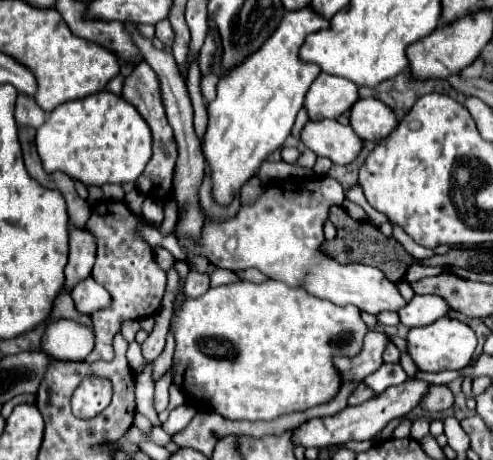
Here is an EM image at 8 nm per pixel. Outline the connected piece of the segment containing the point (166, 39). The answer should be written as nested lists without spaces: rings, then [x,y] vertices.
[[[168,19],[156,23],[156,37],[158,37],[166,47],[172,45],[172,41],[174,41],[174,29],[172,29],[172,25],[170,25]]]

